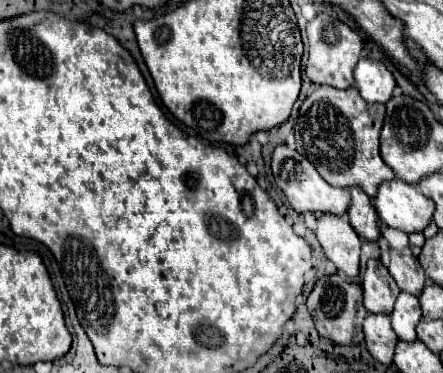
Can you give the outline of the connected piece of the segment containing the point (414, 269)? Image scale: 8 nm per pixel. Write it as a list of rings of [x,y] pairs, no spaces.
[[[409,247],[405,249],[391,249],[391,259],[389,259],[389,273],[399,285],[401,291],[419,295],[423,285],[425,285],[425,271],[421,269],[419,259],[411,253]]]

